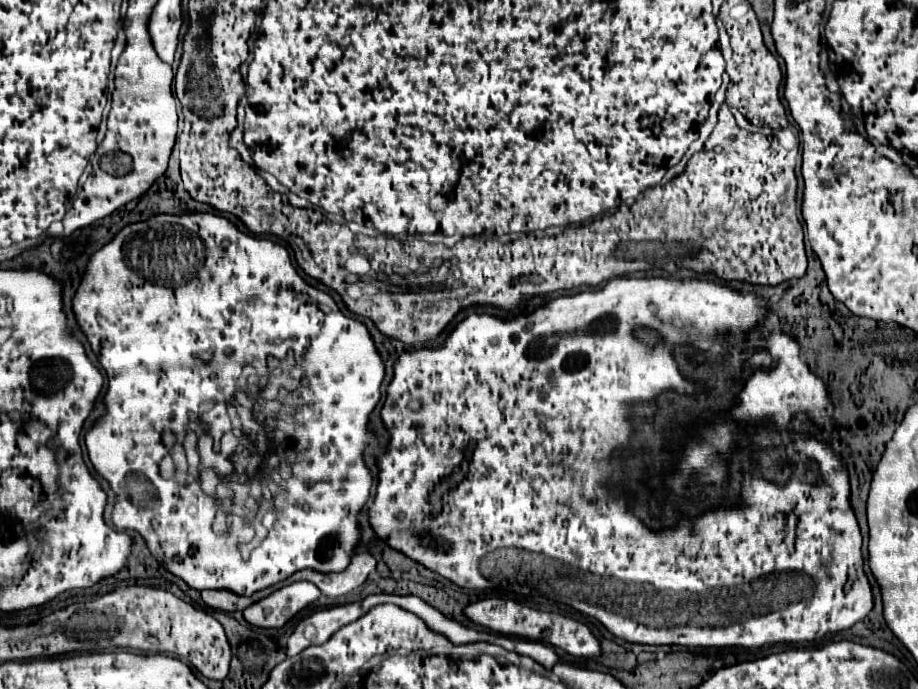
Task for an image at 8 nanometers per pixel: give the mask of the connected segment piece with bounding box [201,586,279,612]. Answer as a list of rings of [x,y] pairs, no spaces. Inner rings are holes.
[[[269,586],[261,592],[255,592],[253,596],[237,596],[237,594],[227,592],[227,590],[203,590],[201,598],[211,608],[217,608],[217,610],[223,610],[223,612],[235,612],[235,610],[245,610],[247,606],[255,604],[257,600],[269,596],[275,590],[279,590],[279,586]]]

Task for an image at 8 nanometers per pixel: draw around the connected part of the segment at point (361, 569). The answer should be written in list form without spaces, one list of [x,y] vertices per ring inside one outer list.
[[[359,552],[353,556],[349,568],[343,572],[319,574],[315,570],[299,570],[293,574],[295,578],[287,578],[283,584],[307,580],[307,582],[313,582],[327,596],[343,596],[359,588],[367,580],[367,576],[375,570],[375,566],[377,566],[377,560],[369,552]]]

